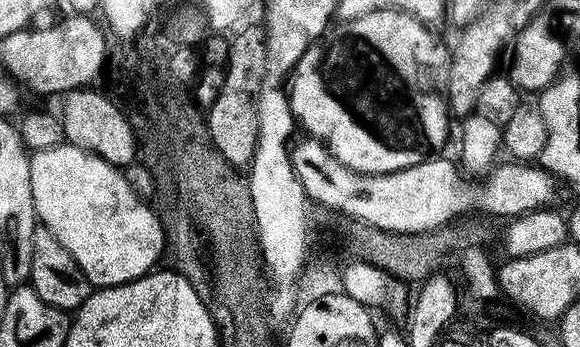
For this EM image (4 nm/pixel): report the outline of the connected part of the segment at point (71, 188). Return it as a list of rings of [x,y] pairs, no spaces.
[[[62,145],[32,152],[31,193],[35,201],[40,226],[46,227],[71,253],[94,288],[118,287],[148,275],[158,266],[157,258],[167,247],[167,231],[162,220],[140,199],[132,182],[112,163],[103,161],[98,155],[84,151],[82,147]]]

